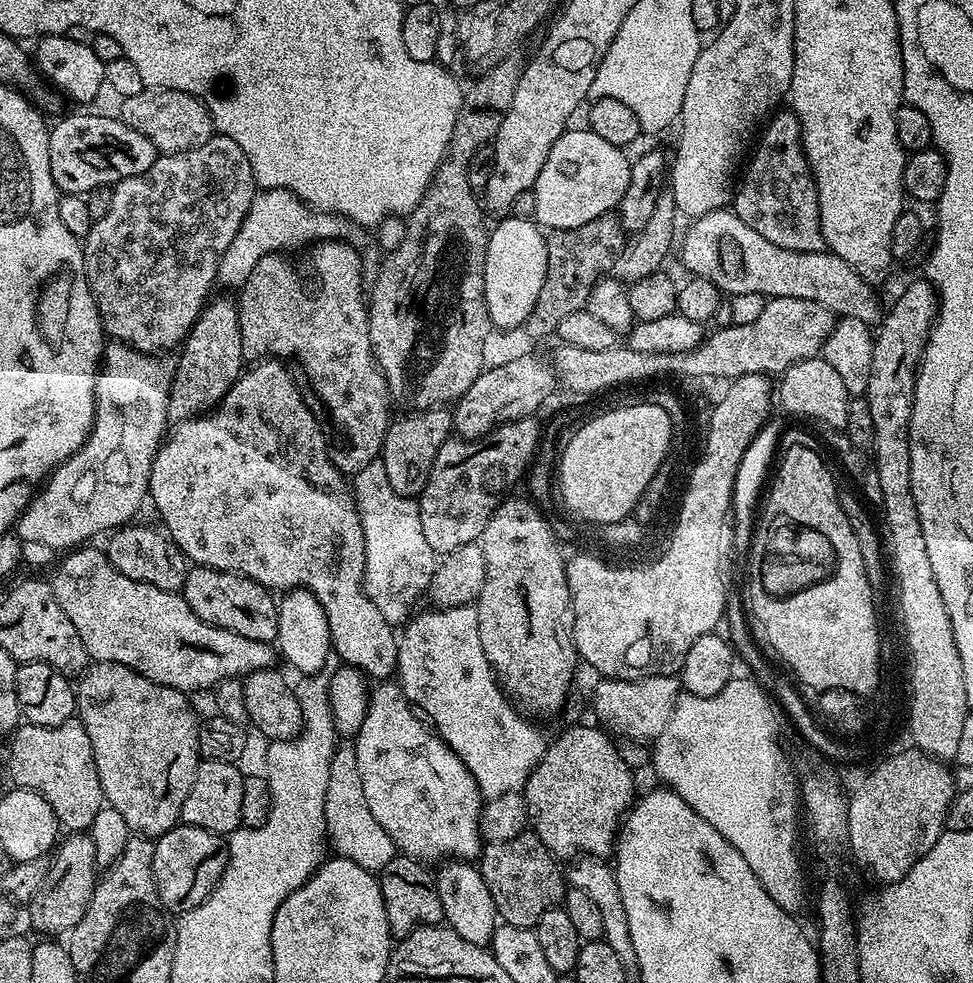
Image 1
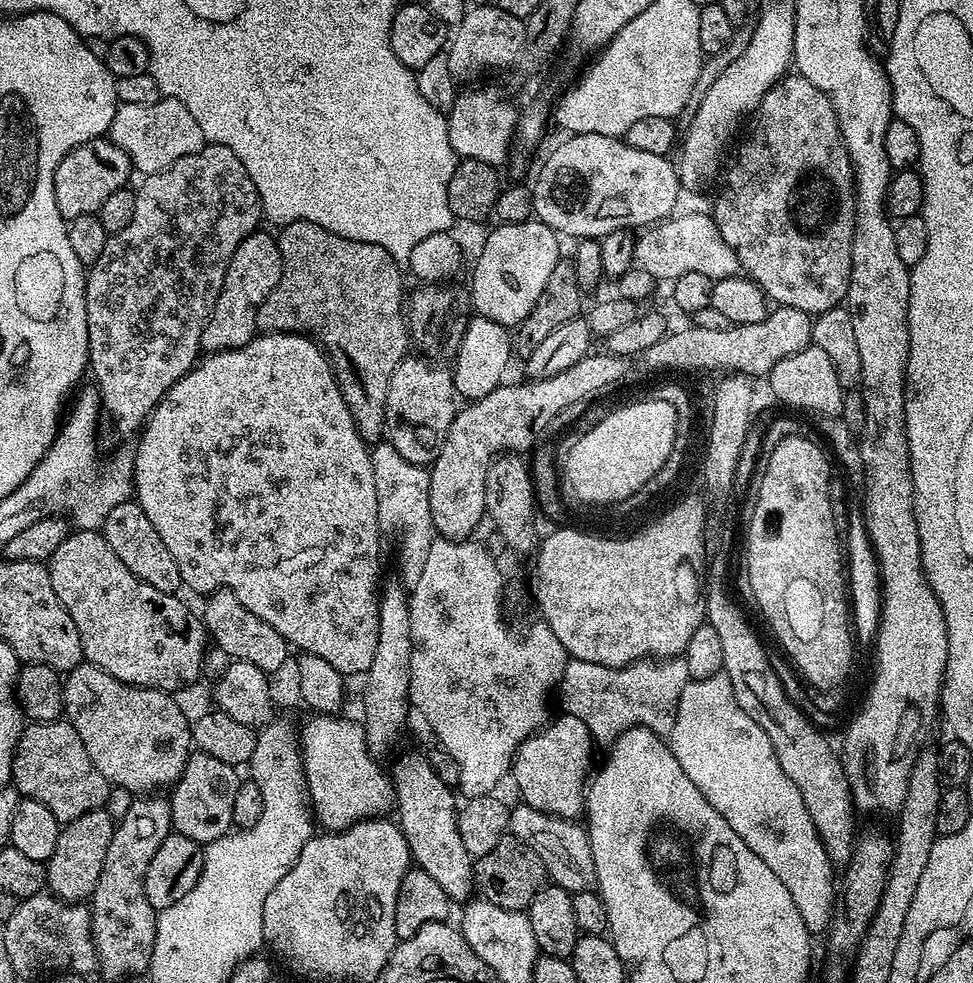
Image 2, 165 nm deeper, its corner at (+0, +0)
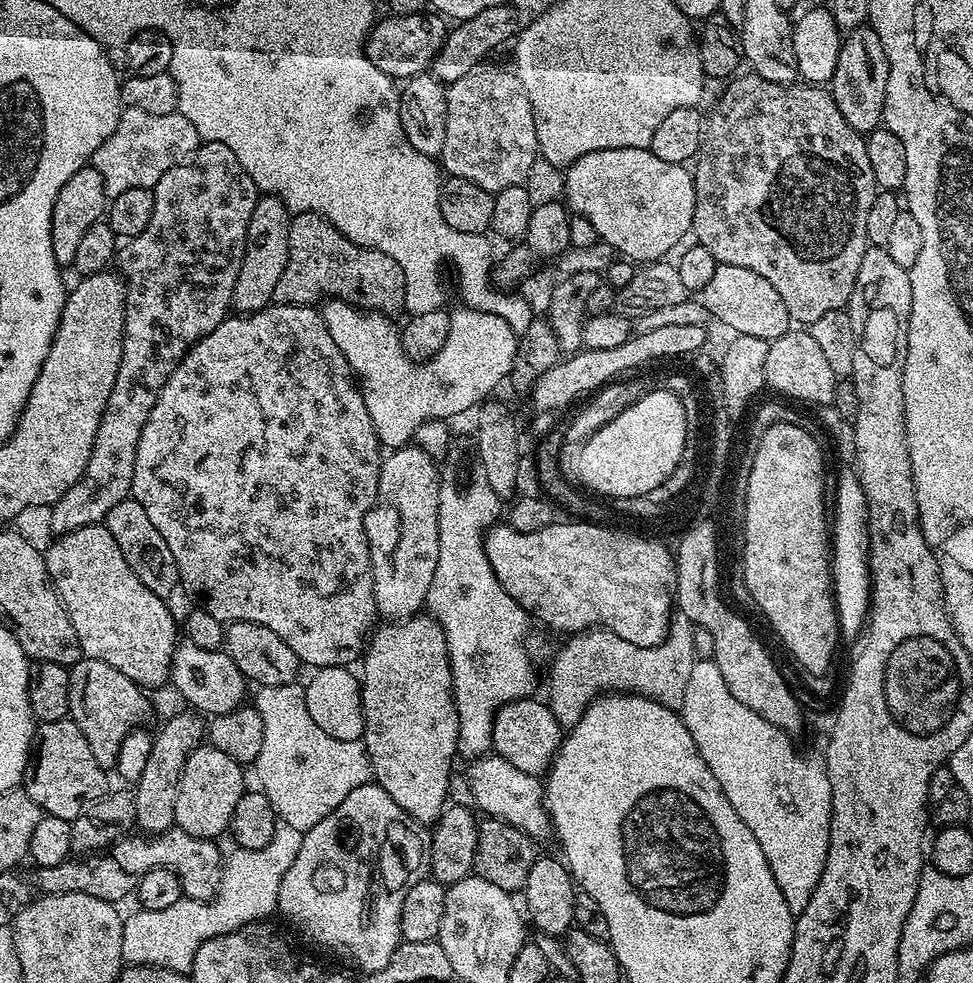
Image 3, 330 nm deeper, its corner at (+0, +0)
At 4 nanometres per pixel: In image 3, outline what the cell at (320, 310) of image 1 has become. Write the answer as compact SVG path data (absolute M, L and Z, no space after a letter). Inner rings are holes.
M298 212L288 222L288 261L286 270L282 270L282 278L278 278L278 286L274 286L273 304L307 304L316 306L325 298L341 300L356 308L370 312L393 314L404 307L406 294L406 278L402 274L402 266L390 258L390 254L382 254L382 250L374 250L366 246L358 246L350 242L324 216L313 212Z

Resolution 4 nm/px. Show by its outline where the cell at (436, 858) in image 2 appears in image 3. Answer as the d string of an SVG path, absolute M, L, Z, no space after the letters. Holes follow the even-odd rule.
M427 614L381 623L371 633L362 657L363 664L364 673L361 671L358 676L364 711L362 739L370 758L372 780L380 784L382 790L386 790L386 794L410 814L410 818L425 826L435 825L449 803L452 759L458 756L458 710L452 697L452 671L440 625Z

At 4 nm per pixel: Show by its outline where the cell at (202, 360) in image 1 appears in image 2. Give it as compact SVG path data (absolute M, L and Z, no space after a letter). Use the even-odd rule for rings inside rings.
M264 231L251 232L238 246L238 250L234 250L234 258L230 258L230 266L222 282L222 291L218 294L218 302L214 302L212 312L202 330L200 346L205 353L241 348L258 334L256 319L260 304L270 294L270 290L278 286L284 269L279 239L273 233L271 236Z

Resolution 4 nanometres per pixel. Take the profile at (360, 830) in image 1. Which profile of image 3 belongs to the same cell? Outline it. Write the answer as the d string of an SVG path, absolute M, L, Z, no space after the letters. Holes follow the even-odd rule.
M299 683L257 687L255 691L254 707L262 714L262 750L258 750L254 765L260 779L259 791L266 794L283 823L299 832L308 832L326 814L342 806L342 801L358 786L372 780L366 746L363 739L342 742L318 730L306 710L304 690Z

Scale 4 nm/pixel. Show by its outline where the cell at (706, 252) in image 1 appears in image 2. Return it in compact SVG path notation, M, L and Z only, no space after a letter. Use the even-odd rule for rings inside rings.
M707 211L682 212L643 229L636 236L636 249L632 255L635 267L646 270L646 274L658 282L671 282L682 278L682 274L706 274L713 282L741 275L738 258L730 246L726 246L711 215Z

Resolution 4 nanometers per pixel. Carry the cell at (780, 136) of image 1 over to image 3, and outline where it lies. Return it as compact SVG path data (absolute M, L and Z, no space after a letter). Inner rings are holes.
M755 74L747 75L737 75L723 85L724 93L717 98L716 109L713 110L712 117L707 117L704 125L704 139L700 142L700 151L694 160L696 201L691 235L695 243L706 246L706 250L714 254L717 264L746 266L746 270L754 270L754 274L766 278L766 282L770 282L770 286L778 290L782 302L786 302L789 321L796 323L797 320L800 323L797 325L811 326L818 322L818 318L822 318L822 314L830 314L830 310L844 308L854 290L854 278L858 278L862 254L870 246L866 238L866 213L870 211L878 191L874 170L870 167L870 157L866 155L865 137L856 132L854 126L846 122L846 118L842 118L842 110L838 110L838 102L834 102L827 87L813 86L807 82L779 84Z

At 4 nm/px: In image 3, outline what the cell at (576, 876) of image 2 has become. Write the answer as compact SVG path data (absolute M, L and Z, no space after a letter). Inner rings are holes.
M485 754L473 759L468 768L468 788L476 799L475 807L485 817L492 817L520 828L532 841L541 842L553 831L552 818L548 814L546 788L541 777L526 774L518 766L510 766L506 758L495 754Z

